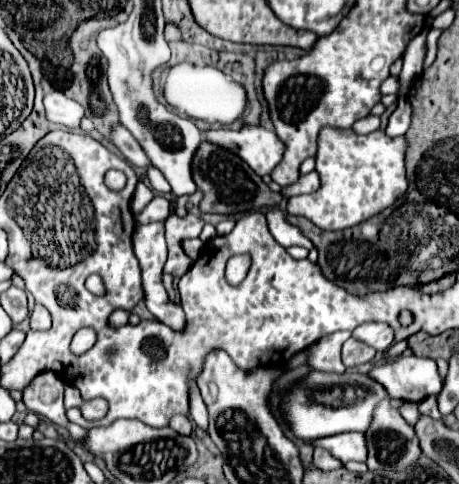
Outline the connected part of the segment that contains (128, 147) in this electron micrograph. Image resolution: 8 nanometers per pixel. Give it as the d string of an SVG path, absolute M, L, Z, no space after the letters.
M114 124L112 132L110 132L110 140L114 142L114 146L124 154L124 158L140 168L148 168L150 162L146 158L146 154L142 152L140 144L134 140L134 136L130 136L130 132L126 128L122 128L122 124Z

